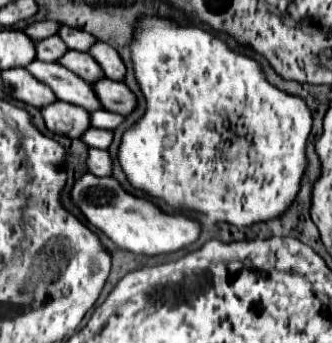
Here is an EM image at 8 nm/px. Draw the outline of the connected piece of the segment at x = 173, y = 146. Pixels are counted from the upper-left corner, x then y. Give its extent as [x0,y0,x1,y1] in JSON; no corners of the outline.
[119,17,313,227]

